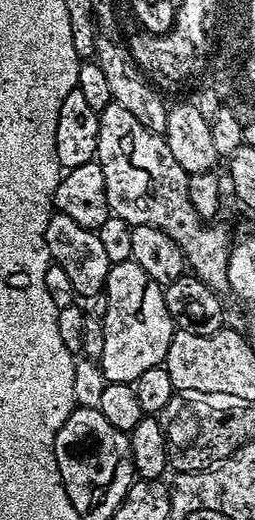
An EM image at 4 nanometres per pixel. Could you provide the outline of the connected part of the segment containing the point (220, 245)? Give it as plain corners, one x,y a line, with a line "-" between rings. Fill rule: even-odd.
111,102
107,105
107,109
103,109
99,112
101,120
99,121
99,141
97,142
97,153
95,156
95,162
100,165
103,169
103,185
105,186
105,192
107,193
107,205
109,206
110,212
112,214
119,216
123,221
127,221
130,227
138,227
139,225
151,225
155,229
163,229
163,233
167,233
167,237
171,237
171,241
175,241
175,245
179,245
179,249
182,253
185,254
186,264
191,268
192,274
196,275
197,278
202,279
205,284
210,287
213,291
218,293
225,293
229,291
229,278
227,277
227,265
229,264
229,248
231,246
231,238
229,239
229,231
225,227
213,227
217,225
210,225
206,220
203,220
199,217
199,213
195,209
195,205
191,205
191,197
189,196
189,177
190,172
185,171
183,169
183,165
179,165
179,161
175,161
175,157
171,157
171,149
167,145
167,141
165,140
164,135
157,135
151,129
143,129
143,125
139,125
139,121
135,121
135,116
132,113
127,113
127,109
123,109
123,105
119,105
118,103

